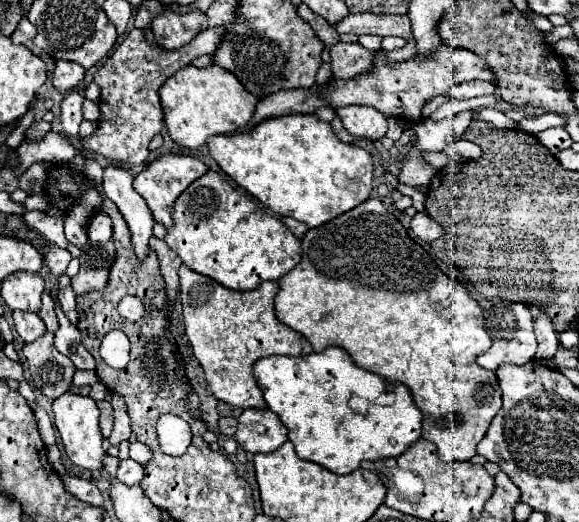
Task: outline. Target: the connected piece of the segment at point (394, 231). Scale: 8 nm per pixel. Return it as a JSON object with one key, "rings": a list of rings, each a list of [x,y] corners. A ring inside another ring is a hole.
{"rings":[[[371,196],[361,206],[353,208],[353,210],[341,214],[339,218],[335,218],[335,220],[319,226],[319,228],[313,228],[313,230],[309,230],[305,234],[305,238],[303,238],[303,260],[297,264],[297,268],[293,268],[291,272],[287,272],[281,278],[281,288],[279,288],[277,296],[275,296],[275,314],[277,314],[277,318],[283,324],[287,324],[289,328],[293,328],[299,334],[303,334],[313,344],[315,352],[321,352],[327,346],[345,348],[359,368],[369,370],[369,372],[373,372],[377,376],[383,376],[389,382],[401,382],[401,384],[405,384],[409,388],[411,396],[413,396],[413,402],[417,404],[417,408],[423,414],[423,432],[421,432],[421,436],[437,446],[437,454],[439,454],[439,458],[443,462],[449,462],[449,464],[451,462],[465,462],[465,460],[471,460],[477,454],[477,444],[483,440],[483,436],[487,434],[487,428],[489,428],[493,416],[501,408],[501,388],[497,384],[495,372],[485,370],[485,368],[481,368],[475,362],[477,354],[485,352],[485,348],[489,348],[489,344],[491,344],[491,336],[483,328],[485,326],[485,322],[483,322],[483,310],[471,298],[471,294],[465,290],[463,284],[457,284],[447,274],[443,274],[435,266],[435,262],[431,260],[431,256],[419,244],[415,244],[407,236],[407,232],[401,226],[401,222],[391,214],[391,210],[379,198]],[[455,416],[461,418],[461,422],[457,426],[455,426]]]}

